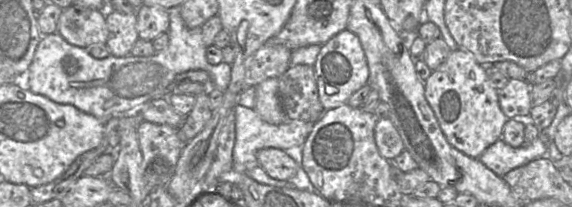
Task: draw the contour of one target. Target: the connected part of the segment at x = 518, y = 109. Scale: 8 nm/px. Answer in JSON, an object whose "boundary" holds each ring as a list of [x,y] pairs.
{"boundary":[[[509,79],[507,85],[498,91],[498,98],[500,108],[508,119],[512,119],[516,116],[530,115],[532,108],[531,85],[525,80]]]}

